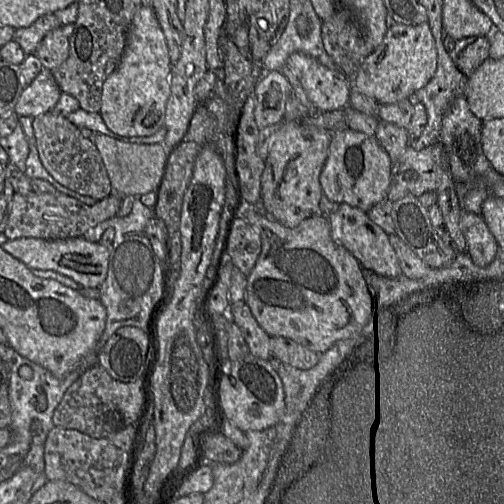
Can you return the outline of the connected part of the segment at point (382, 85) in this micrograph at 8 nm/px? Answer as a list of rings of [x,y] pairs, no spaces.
[[[428,21],[418,25],[391,24],[382,43],[365,58],[354,76],[348,77],[348,79],[351,91],[358,91],[371,97],[380,105],[392,104],[406,98],[413,98],[414,93],[433,78],[436,68],[436,44]]]

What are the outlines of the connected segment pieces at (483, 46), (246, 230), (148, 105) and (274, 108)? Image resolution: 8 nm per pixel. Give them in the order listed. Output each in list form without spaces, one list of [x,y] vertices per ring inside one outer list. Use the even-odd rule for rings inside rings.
[[[485,35],[471,36],[459,40],[450,57],[468,81],[469,76],[489,57],[489,50],[490,44]]]
[[[234,217],[230,224],[224,253],[233,265],[246,276],[254,268],[261,252],[261,239],[254,228],[240,218]]]
[[[141,6],[129,25],[122,58],[103,84],[99,114],[108,129],[124,137],[151,136],[160,130],[171,93],[171,68],[169,47],[156,13],[153,7]]]
[[[281,72],[262,73],[253,88],[254,119],[259,129],[284,120],[291,93],[292,86]]]

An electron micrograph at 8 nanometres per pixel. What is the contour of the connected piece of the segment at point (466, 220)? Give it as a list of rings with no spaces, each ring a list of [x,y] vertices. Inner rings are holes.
[[[466,212],[460,227],[467,241],[467,253],[479,267],[489,265],[501,250],[481,214]]]

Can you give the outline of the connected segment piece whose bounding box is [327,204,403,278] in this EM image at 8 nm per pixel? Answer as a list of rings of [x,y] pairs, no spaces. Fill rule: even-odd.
[[[341,204],[337,211],[327,216],[327,219],[333,241],[347,249],[366,270],[387,278],[397,278],[403,275],[399,258],[389,235],[369,218],[368,212],[348,204]]]

